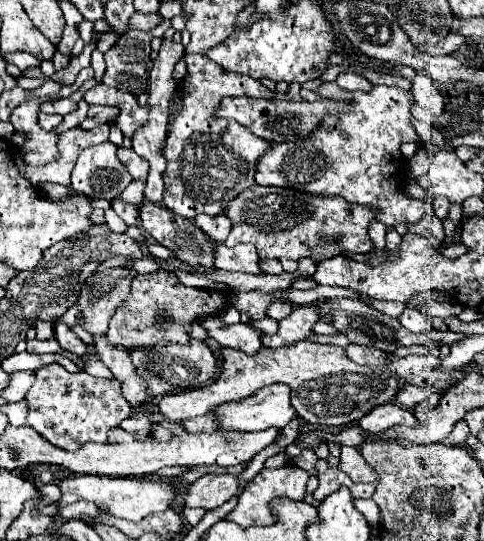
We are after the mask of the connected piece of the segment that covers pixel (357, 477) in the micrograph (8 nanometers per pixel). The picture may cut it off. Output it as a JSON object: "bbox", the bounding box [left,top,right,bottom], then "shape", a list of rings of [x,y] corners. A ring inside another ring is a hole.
{"bbox":[339,447,379,485],"shape":[[[341,447],[341,465],[339,465],[355,483],[373,483],[377,485],[379,475],[367,465],[361,453],[355,447]]]}

